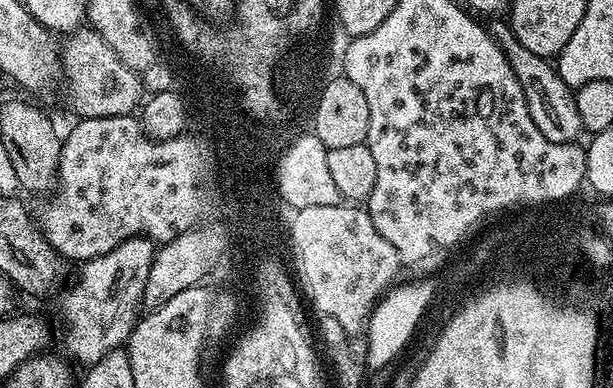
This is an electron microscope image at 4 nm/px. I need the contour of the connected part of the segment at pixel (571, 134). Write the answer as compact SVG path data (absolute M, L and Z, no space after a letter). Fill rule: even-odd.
M495 18L490 21L489 24L489 31L491 37L498 42L501 46L501 50L505 54L505 58L509 58L509 66L513 70L513 74L517 78L517 82L521 82L521 90L525 94L525 102L529 106L529 114L533 114L533 122L537 122L537 130L541 130L541 134L545 134L545 138L549 138L549 142L561 142L562 144L574 144L580 138L579 135L584 135L585 129L583 127L583 123L581 122L581 114L577 114L577 102L575 101L575 94L573 89L567 85L567 83L561 78L561 74L559 73L558 67L548 57L546 56L538 56L537 54L533 54L533 50L528 50L526 46L521 46L521 42L517 42L517 38L511 32L510 23L504 22L503 24L501 21L502 19Z

